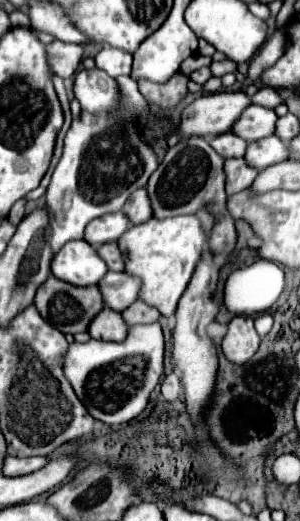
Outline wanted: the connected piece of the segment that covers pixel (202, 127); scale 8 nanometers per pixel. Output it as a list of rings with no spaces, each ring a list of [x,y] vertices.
[[[215,92],[193,100],[181,112],[179,136],[219,136],[231,130],[233,120],[249,106],[249,96],[241,92]]]

